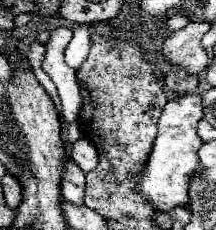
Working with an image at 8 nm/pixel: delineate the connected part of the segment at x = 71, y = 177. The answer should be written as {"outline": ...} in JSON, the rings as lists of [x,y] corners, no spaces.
{"outline":[[[71,158],[65,160],[65,168],[63,168],[63,176],[61,176],[61,194],[65,196],[65,200],[69,200],[73,204],[83,204],[85,174]]]}

